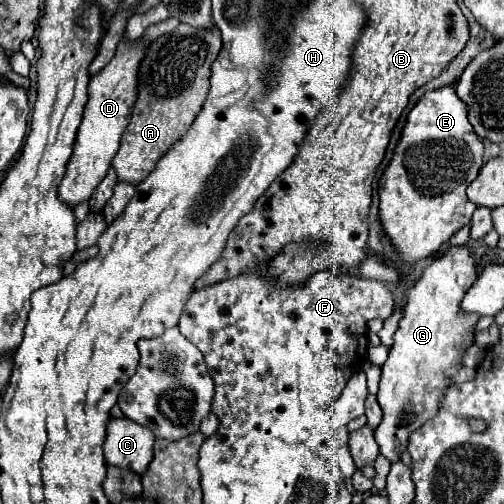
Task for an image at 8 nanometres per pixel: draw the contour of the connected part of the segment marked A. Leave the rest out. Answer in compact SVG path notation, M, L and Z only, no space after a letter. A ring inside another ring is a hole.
M180 24L172 34L152 40L138 70L138 98L132 108L130 124L122 134L120 150L112 160L118 182L140 184L156 162L168 152L192 124L204 106L210 90L210 66L220 52L220 30L194 30Z

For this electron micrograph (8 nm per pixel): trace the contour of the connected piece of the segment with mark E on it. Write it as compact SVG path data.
M446 84L438 90L426 92L418 104L410 110L406 126L402 128L402 138L394 150L392 162L384 170L378 196L380 196L380 220L384 232L398 248L402 262L416 262L440 250L460 228L470 224L470 218L476 210L466 196L466 188L478 176L484 160L484 144L482 138L476 136L470 120L468 120L468 104L456 96L454 84Z

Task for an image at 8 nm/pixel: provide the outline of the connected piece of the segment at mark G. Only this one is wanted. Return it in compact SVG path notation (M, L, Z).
M444 246L442 254L424 270L420 280L408 292L408 302L404 306L400 328L394 334L394 344L388 352L388 358L382 364L382 380L378 390L378 404L384 412L384 418L374 430L374 438L380 446L380 454L390 462L400 460L400 454L407 449L410 434L438 412L438 398L450 384L448 378L454 376L462 366L462 354L472 344L472 328L480 318L460 312L460 300L464 298L466 290L472 286L474 280L476 266L470 250L462 246Z

